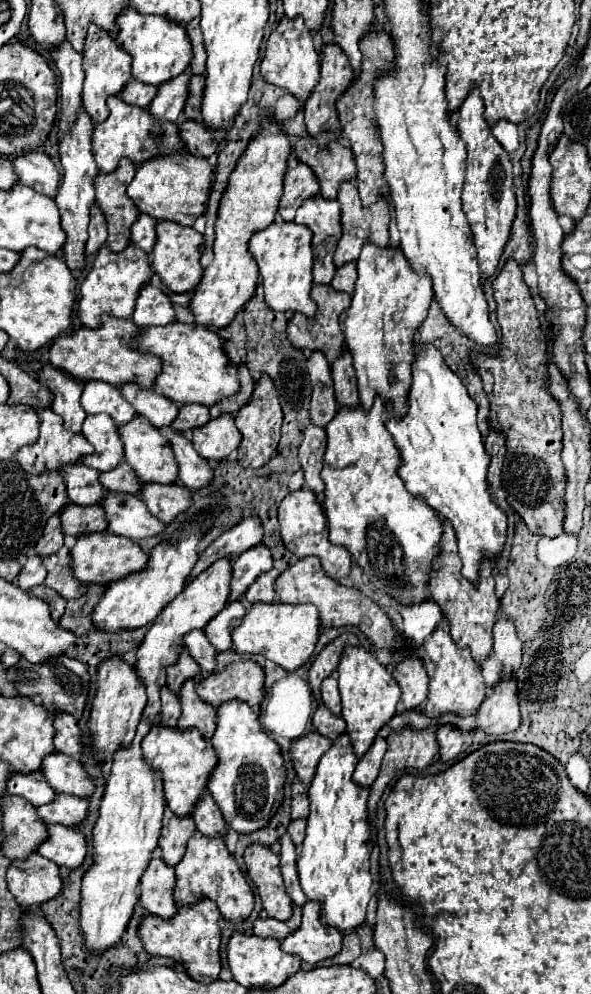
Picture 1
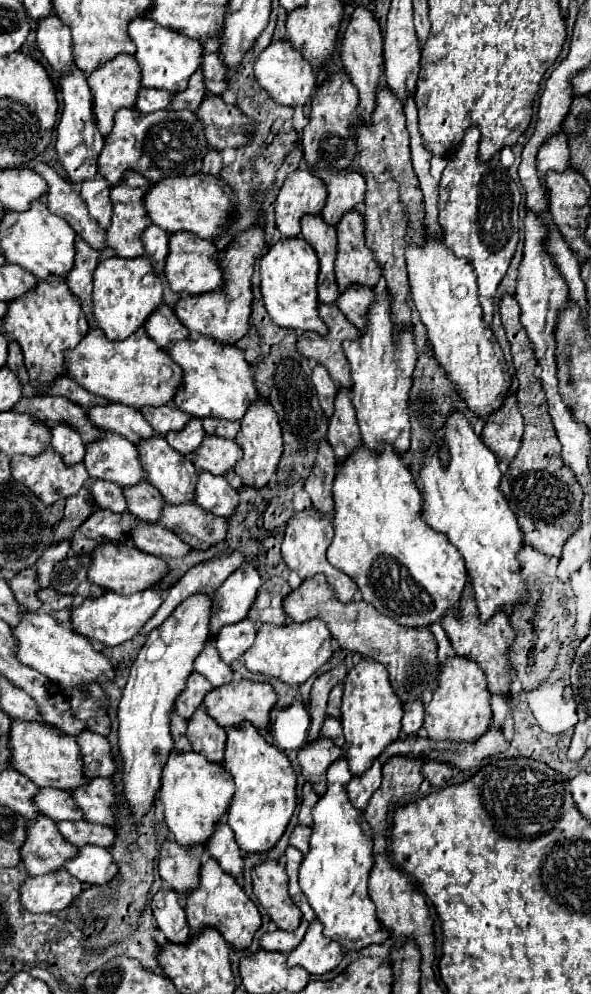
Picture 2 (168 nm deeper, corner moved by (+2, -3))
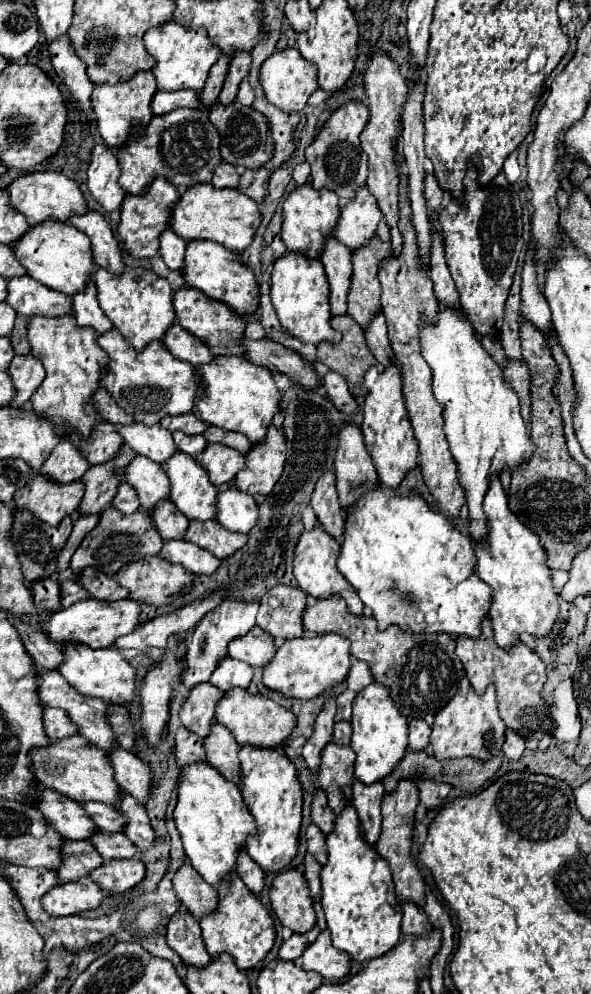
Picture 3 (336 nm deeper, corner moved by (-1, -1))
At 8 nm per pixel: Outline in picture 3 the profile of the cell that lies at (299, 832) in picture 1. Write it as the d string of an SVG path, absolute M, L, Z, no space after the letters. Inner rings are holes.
M309 825L305 837L307 837L307 849L309 849L309 853L311 853L311 855L321 863L321 865L325 865L325 863L327 863L325 833L323 833L317 825Z

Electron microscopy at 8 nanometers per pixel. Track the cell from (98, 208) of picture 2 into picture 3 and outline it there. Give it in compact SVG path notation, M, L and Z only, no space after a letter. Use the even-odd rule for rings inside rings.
M99 137L99 141L95 143L93 147L93 153L91 153L91 163L89 163L89 191L93 195L93 199L97 203L101 203L101 207L111 213L115 211L123 197L127 195L121 185L117 183L119 181L119 161L115 157L115 153L105 145L105 141Z

